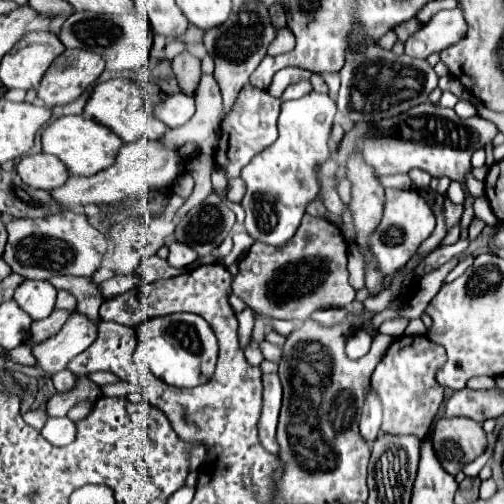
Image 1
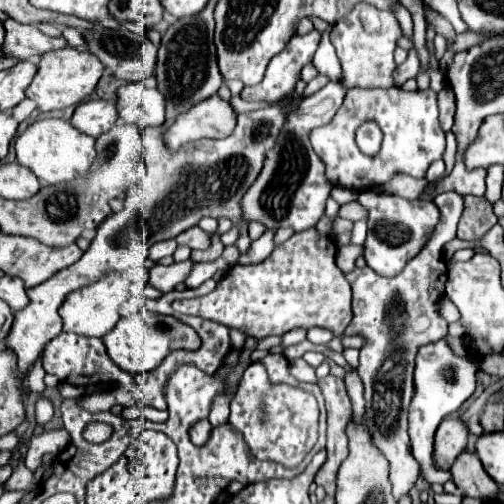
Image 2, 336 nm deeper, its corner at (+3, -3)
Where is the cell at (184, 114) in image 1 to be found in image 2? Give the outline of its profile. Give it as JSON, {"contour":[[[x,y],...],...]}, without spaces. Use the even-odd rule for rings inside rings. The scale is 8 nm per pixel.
{"contour":[[[128,83],[118,89],[118,117],[140,129],[160,127],[166,121],[166,99],[144,83]]]}

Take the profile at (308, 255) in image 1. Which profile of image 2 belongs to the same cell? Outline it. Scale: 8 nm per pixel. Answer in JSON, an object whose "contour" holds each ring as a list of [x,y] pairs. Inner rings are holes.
{"contour":[[[310,227],[294,233],[262,263],[234,265],[212,293],[174,301],[172,307],[178,313],[200,315],[230,329],[242,329],[250,337],[284,335],[298,327],[326,327],[334,335],[342,335],[352,321],[352,293],[350,283],[336,265],[336,251],[338,247],[330,237]]]}

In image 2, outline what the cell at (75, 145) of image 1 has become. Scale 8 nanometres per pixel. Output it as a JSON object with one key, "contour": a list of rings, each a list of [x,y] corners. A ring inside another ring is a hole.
{"contour":[[[40,119],[32,123],[22,135],[18,135],[14,149],[18,163],[24,163],[24,167],[34,171],[40,183],[46,185],[58,185],[78,177],[88,177],[96,159],[96,139],[78,131],[70,121],[64,119]]]}

